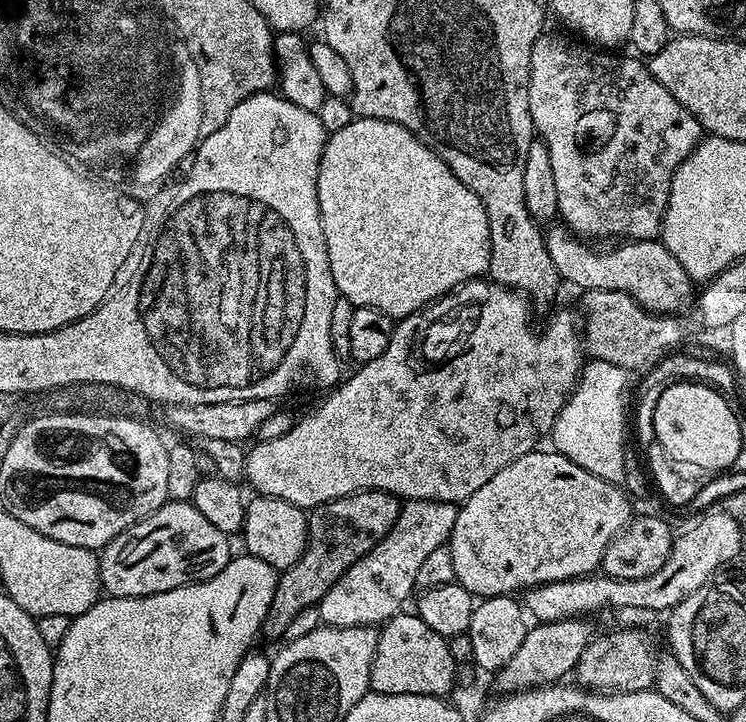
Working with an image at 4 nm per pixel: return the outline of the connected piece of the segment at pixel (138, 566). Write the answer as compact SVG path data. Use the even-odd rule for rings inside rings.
M183 500L166 502L144 520L115 536L99 553L100 587L109 596L149 596L174 590L183 584L209 580L223 570L234 555L234 549L228 545L228 540L229 533L218 530L218 526L202 518L202 514L198 514L198 510L191 502Z

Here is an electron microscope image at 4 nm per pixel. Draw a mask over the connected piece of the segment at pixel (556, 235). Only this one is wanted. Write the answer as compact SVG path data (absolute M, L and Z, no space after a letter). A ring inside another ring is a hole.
M567 228L547 229L544 236L546 250L550 250L550 259L558 270L561 281L577 284L580 290L597 288L614 290L630 294L647 312L657 314L676 314L694 300L694 281L686 274L682 262L670 254L670 250L659 239L630 240L617 243L617 248L599 247L588 242L581 242Z

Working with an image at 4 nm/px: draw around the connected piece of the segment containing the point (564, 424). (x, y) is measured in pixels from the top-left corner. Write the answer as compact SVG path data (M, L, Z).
M589 359L550 433L551 447L570 458L574 466L582 466L582 470L619 485L625 483L624 471L628 468L624 461L624 431L628 428L624 395L628 392L628 380L630 373L614 366L614 362Z

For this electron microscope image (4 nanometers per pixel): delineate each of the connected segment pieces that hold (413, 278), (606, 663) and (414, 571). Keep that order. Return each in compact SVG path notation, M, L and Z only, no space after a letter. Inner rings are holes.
M361 116L353 118L350 126L342 126L342 130L331 133L325 139L318 166L318 206L326 254L330 258L330 274L336 283L337 293L346 297L353 308L373 308L393 318L412 316L459 284L483 277L490 266L490 226L482 202L454 175L450 166L446 166L446 162L433 148L429 148L414 133L406 130L406 126L398 126L398 122Z
M620 628L605 636L593 635L592 640L582 650L582 658L574 669L575 683L589 690L601 692L647 692L656 678L658 651L652 640L636 628Z
M406 500L394 526L354 566L350 566L326 590L318 603L321 621L329 628L366 628L380 626L401 615L404 603L411 601L418 578L418 566L452 536L458 508L441 500ZM413 592L413 596L412 596ZM412 596L412 597L411 597Z

